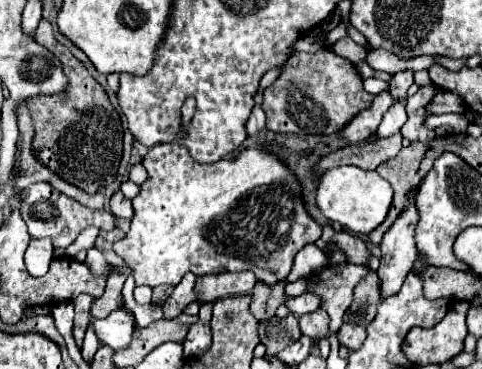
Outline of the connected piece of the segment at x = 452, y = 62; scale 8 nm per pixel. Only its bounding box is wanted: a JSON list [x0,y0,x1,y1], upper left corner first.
[433,55,465,71]

